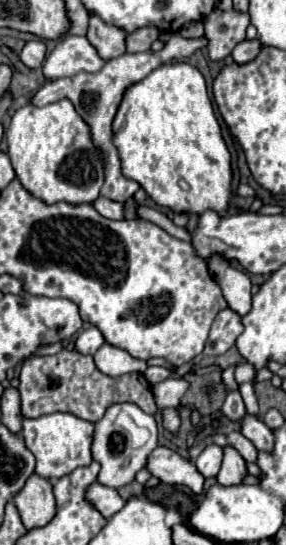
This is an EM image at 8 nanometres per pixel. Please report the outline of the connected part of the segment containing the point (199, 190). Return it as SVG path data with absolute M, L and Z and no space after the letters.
M161 65L151 71L143 81L131 85L125 91L113 121L113 143L121 157L123 175L137 181L159 207L169 207L175 213L187 213L197 217L207 209L219 211L219 215L227 215L233 183L231 155L213 113L205 79L193 65Z

